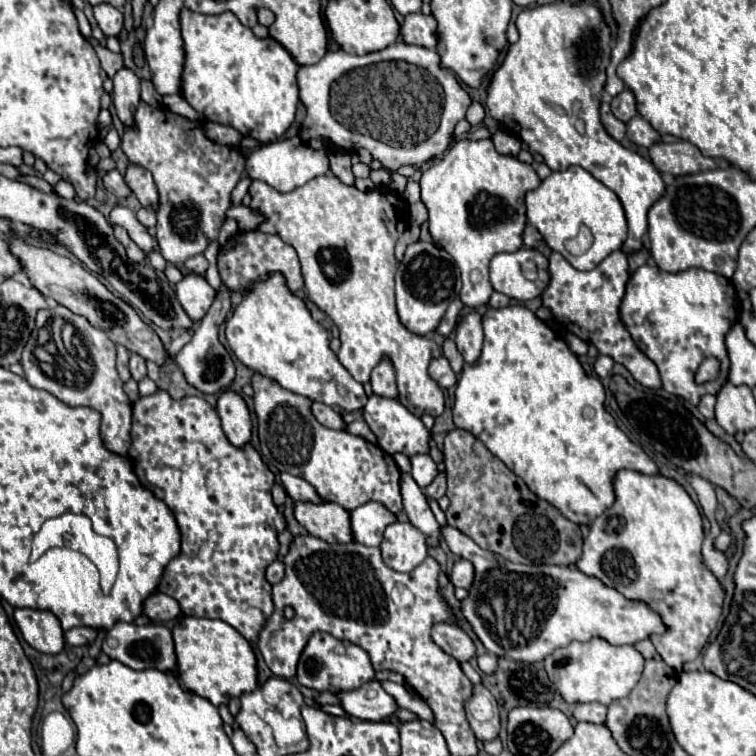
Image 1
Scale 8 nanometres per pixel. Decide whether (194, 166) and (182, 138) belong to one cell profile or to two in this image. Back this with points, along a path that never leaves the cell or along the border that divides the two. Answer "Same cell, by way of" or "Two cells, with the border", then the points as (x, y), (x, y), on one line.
Same cell, by way of (189, 151)

